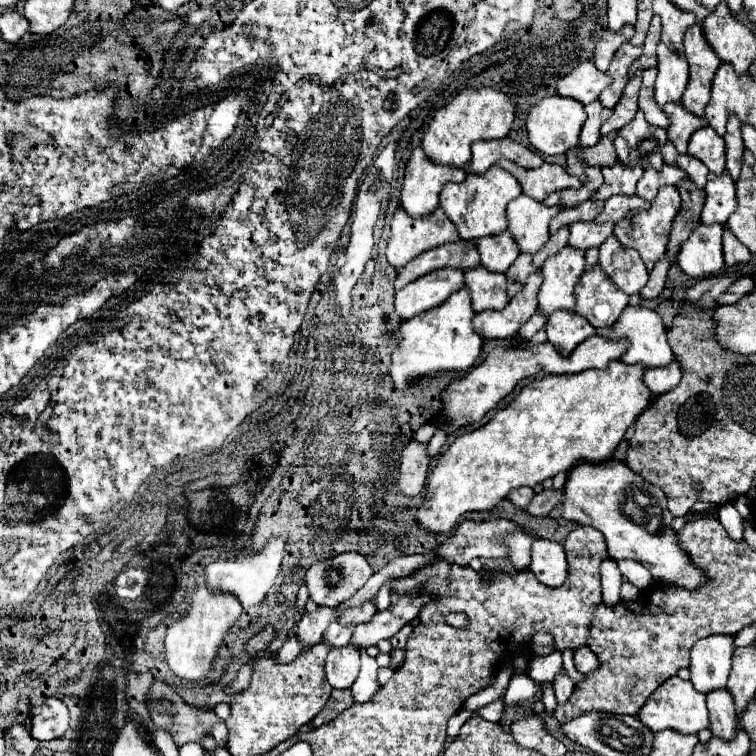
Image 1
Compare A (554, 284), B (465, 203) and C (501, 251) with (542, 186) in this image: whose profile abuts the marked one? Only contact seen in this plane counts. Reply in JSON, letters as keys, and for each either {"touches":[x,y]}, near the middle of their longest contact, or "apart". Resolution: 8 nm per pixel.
{"A":"apart","B":{"touches":[512,175]},"C":"apart"}

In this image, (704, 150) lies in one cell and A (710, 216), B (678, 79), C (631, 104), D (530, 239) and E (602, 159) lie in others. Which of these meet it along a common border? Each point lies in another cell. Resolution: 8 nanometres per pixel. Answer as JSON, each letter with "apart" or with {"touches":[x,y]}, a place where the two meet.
{"A":{"touches":[715,173]},"B":"apart","C":"apart","D":"apart","E":"apart"}

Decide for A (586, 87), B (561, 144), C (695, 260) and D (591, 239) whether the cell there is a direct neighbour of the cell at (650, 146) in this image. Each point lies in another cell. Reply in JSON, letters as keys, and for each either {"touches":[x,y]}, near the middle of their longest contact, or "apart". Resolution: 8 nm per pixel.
{"A":"apart","B":"apart","C":"apart","D":"apart"}

